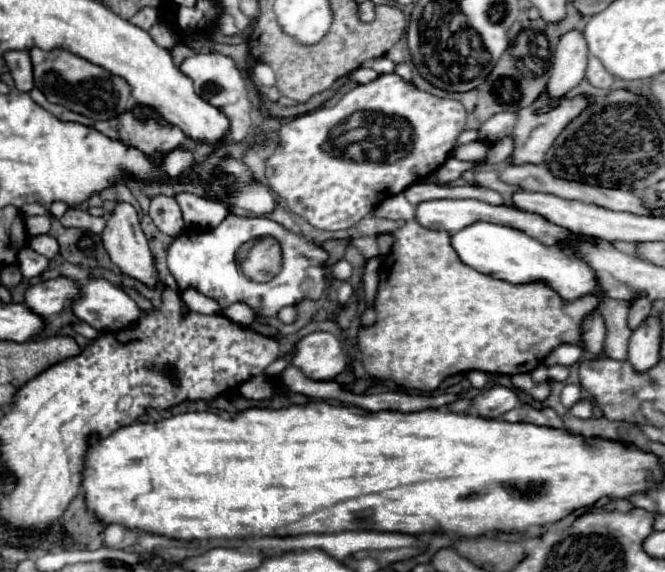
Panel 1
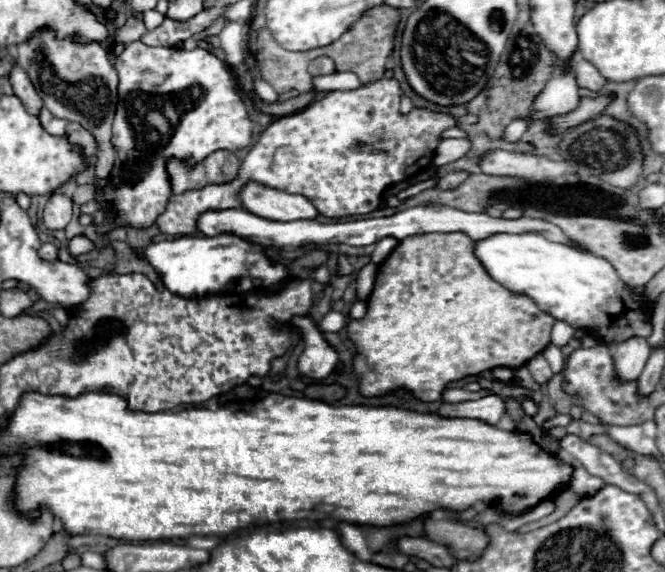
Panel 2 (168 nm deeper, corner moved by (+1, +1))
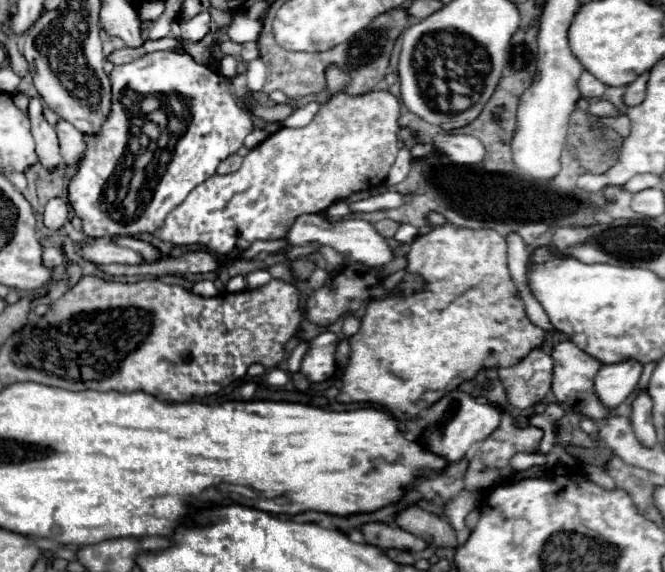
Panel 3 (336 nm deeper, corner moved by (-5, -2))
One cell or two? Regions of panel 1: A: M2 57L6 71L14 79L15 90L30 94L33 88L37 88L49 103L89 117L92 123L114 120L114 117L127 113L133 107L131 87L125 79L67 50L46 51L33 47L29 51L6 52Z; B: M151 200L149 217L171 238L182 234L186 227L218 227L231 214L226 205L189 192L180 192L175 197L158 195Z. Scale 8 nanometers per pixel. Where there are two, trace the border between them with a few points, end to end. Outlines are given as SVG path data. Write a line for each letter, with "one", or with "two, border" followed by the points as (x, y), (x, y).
A: two, border (29, 51), (28, 54), (32, 65), (32, 82), (35, 87)
B: two, border (175, 197), (181, 212), (186, 226)

